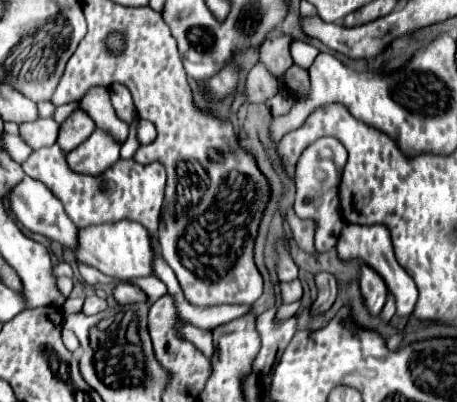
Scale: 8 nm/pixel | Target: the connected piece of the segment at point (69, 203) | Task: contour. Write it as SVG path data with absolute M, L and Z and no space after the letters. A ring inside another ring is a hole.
M52 145L32 151L32 155L22 163L22 169L26 175L48 185L48 189L62 201L66 215L78 229L128 219L142 223L150 235L158 233L166 185L166 171L160 163L142 165L134 163L134 159L120 159L102 175L78 175L68 167L66 153L58 145Z

